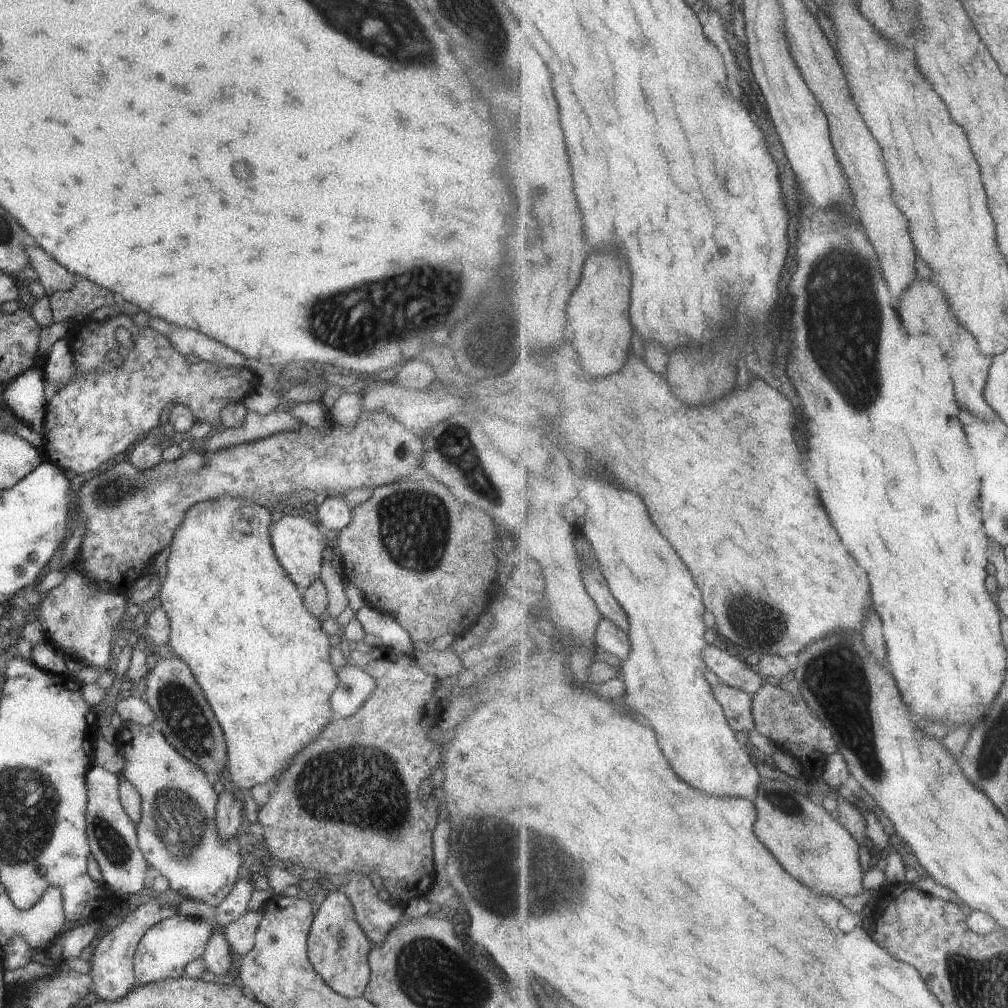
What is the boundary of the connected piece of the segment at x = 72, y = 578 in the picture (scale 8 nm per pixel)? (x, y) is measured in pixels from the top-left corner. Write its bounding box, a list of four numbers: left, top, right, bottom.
[38,566,127,668]

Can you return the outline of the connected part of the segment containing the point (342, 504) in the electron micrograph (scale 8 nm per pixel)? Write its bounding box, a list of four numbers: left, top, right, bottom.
[317,496,353,534]

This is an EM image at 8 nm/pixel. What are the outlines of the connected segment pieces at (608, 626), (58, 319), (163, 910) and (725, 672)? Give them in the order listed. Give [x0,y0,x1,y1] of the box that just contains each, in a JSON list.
[[594,618,633,662],[46,275,116,341],[89,895,176,1002],[704,642,767,696]]

